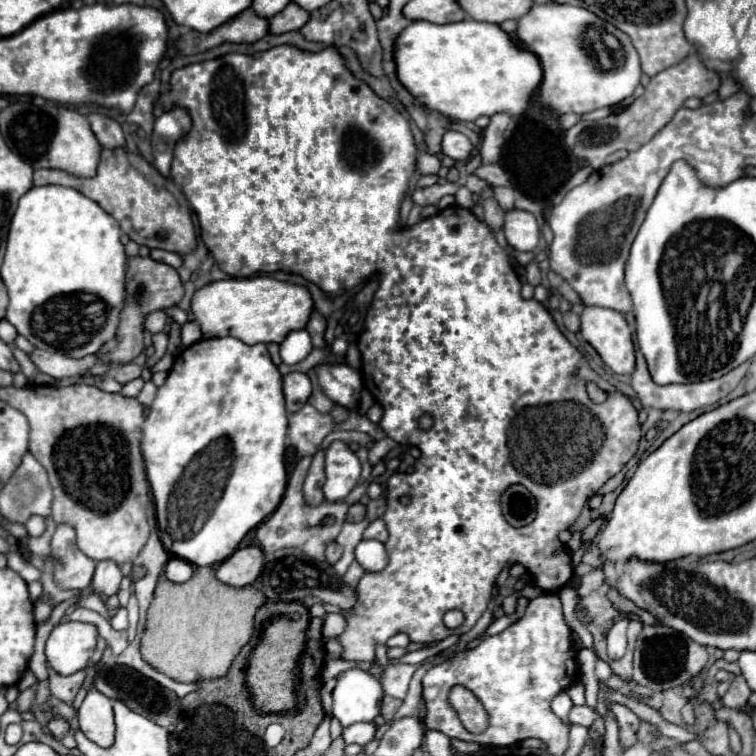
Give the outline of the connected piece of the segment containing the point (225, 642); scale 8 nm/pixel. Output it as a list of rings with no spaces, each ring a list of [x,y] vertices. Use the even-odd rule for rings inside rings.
[[[196,566],[194,574],[188,582],[176,584],[166,578],[160,578],[156,586],[156,594],[152,606],[148,608],[148,628],[142,634],[142,654],[144,660],[160,670],[162,674],[170,676],[176,682],[198,682],[198,680],[214,680],[228,672],[232,660],[240,652],[240,648],[250,642],[254,632],[254,616],[256,610],[264,604],[264,592],[260,590],[258,582],[244,588],[224,586],[216,578],[214,566]]]

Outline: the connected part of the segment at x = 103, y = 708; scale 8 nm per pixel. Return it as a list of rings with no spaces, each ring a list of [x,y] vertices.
[[[92,690],[86,694],[80,710],[78,710],[78,724],[80,730],[86,734],[88,740],[94,744],[108,748],[114,742],[114,712],[112,712],[112,700],[98,690]]]

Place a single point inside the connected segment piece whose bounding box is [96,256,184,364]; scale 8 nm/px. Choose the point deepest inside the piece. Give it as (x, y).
(150, 285)

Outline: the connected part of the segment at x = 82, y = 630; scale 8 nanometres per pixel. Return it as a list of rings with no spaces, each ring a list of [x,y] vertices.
[[[62,622],[52,630],[46,642],[46,656],[58,674],[70,676],[88,666],[96,650],[96,640],[98,628],[94,624]]]

